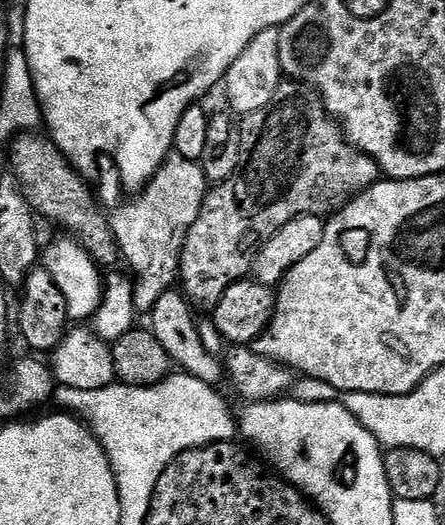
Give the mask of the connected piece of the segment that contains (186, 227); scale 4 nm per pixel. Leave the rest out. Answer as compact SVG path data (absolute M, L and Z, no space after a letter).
M176 153L170 154L164 165L155 173L153 180L140 193L129 197L126 203L120 203L125 197L121 170L109 156L102 156L98 160L98 177L98 200L107 210L120 254L134 271L135 309L138 313L152 312L157 302L166 298L168 291L165 290L172 283L174 286L178 282L181 250L185 247L189 231L203 209L211 184L205 178L204 169L198 160Z

